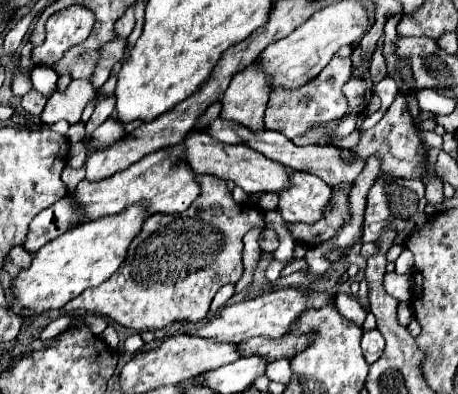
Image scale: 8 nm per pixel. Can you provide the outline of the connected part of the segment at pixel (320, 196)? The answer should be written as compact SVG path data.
M293 171L289 187L279 193L277 211L287 223L315 223L329 203L331 187L313 173Z

